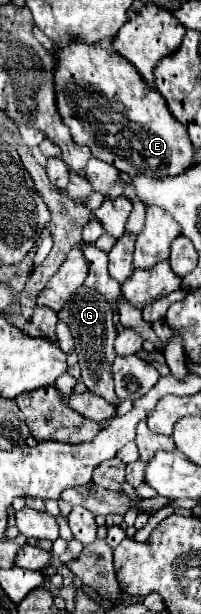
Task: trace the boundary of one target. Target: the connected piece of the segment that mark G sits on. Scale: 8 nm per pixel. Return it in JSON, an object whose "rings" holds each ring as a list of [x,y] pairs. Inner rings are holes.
{"rings":[[[76,293],[72,299],[68,299],[68,305],[64,303],[64,307],[58,313],[60,321],[64,321],[74,337],[74,345],[78,351],[78,359],[80,359],[80,369],[82,369],[82,381],[84,385],[104,397],[110,403],[118,403],[118,397],[114,393],[114,383],[112,383],[112,361],[116,357],[114,353],[114,337],[118,335],[114,321],[112,321],[112,305],[96,293]]]}

